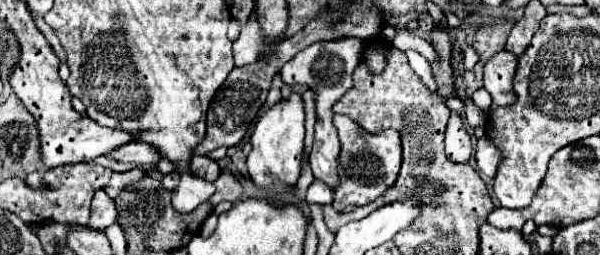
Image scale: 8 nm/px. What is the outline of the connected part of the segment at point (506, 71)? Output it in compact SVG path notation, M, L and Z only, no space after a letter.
M504 49L496 52L484 64L484 88L490 94L496 94L496 100L492 102L488 110L484 111L485 118L488 118L492 108L506 106L514 100L514 92L512 92L514 72L516 72L516 56Z

